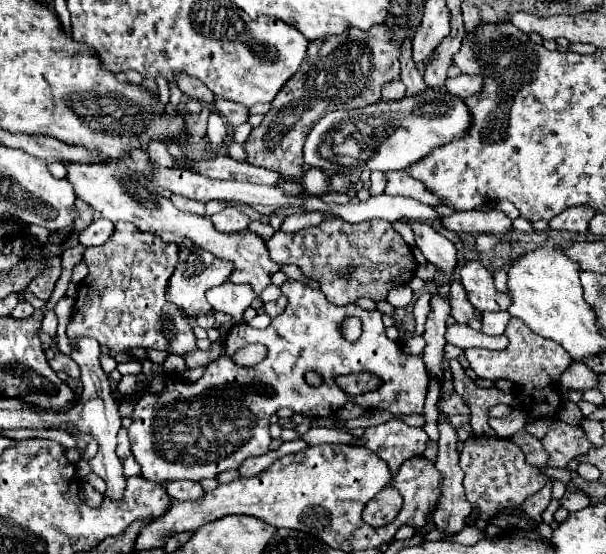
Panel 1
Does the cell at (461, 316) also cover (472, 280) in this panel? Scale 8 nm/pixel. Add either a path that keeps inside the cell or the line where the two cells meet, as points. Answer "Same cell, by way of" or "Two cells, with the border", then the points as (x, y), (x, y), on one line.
Two cells, with the border (460, 282), (462, 283), (464, 290), (466, 290), (467, 297), (471, 299), (474, 308)

